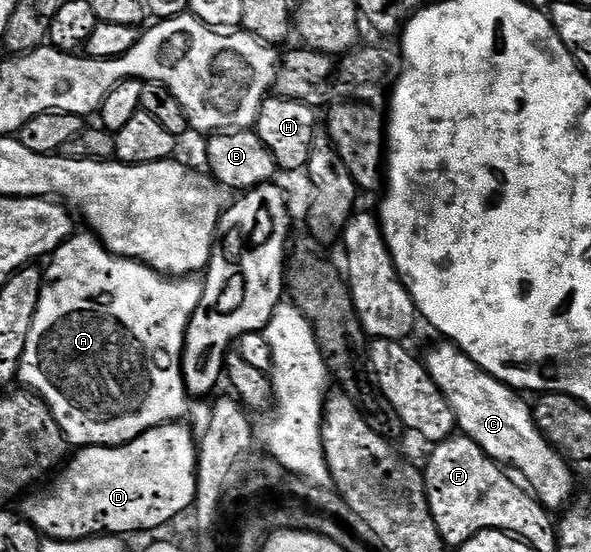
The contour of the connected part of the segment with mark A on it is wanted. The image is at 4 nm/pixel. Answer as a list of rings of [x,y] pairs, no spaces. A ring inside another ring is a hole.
[[[73,234],[50,257],[51,265],[43,272],[43,289],[37,302],[37,314],[33,314],[33,326],[29,326],[29,338],[25,342],[25,354],[19,361],[19,374],[24,384],[37,396],[42,396],[51,407],[53,418],[61,426],[63,435],[75,446],[114,446],[128,444],[158,424],[169,424],[184,419],[187,412],[189,393],[183,381],[183,338],[191,315],[197,310],[203,293],[203,280],[199,278],[172,278],[155,272],[147,264],[138,260],[128,260],[126,256],[115,256],[94,235]]]

